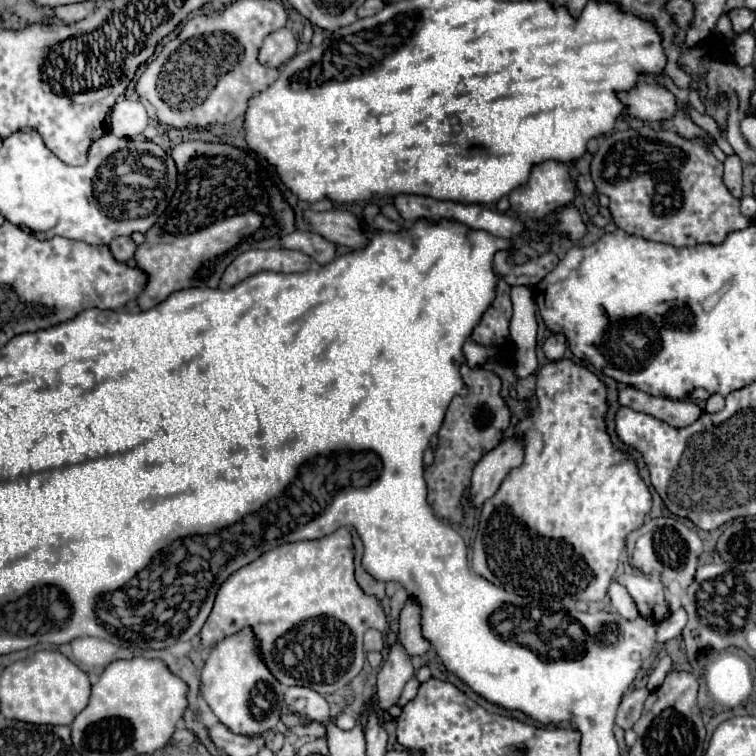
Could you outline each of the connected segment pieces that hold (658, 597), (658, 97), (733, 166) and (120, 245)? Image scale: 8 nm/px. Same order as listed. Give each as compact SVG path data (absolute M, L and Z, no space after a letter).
M618 576L618 582L628 588L632 594L638 612L654 622L660 622L668 616L668 604L664 600L664 586L654 576Z
M640 78L636 88L628 94L620 94L620 100L628 106L628 114L648 122L662 122L670 120L678 110L678 98L656 84L652 78Z
M730 154L724 160L724 186L734 198L742 196L742 166L744 162L738 154Z
M120 236L120 238L112 240L110 250L112 250L112 254L114 254L116 260L120 260L120 262L132 262L134 252L136 252L136 244L134 244L132 238Z

